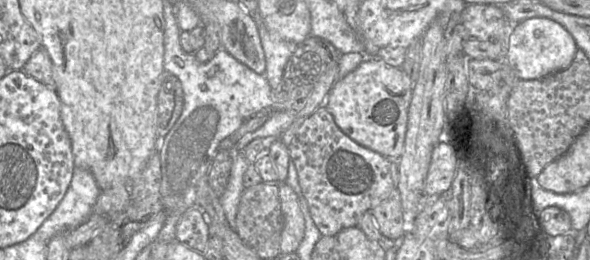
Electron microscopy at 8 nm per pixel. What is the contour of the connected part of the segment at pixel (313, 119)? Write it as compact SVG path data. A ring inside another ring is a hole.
M322 105L303 121L287 148L311 217L322 236L336 236L343 229L356 226L363 213L386 199L398 183L397 160L387 159L356 143L342 132Z

